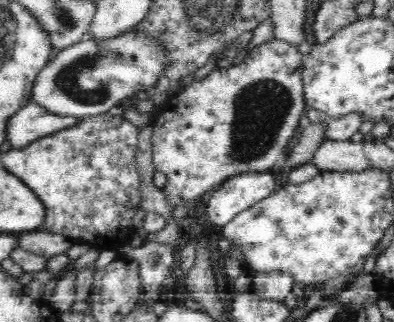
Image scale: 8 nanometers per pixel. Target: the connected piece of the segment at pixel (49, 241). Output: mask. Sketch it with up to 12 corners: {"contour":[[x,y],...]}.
{"contour":[[44,230],[21,232],[17,247],[36,256],[67,252],[72,241]]}

